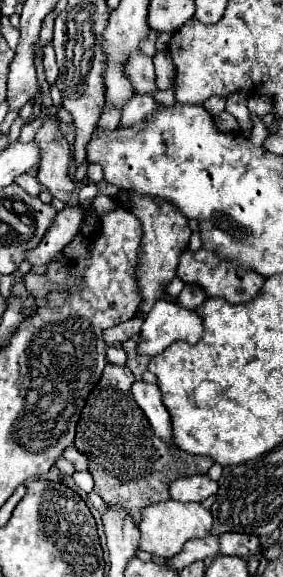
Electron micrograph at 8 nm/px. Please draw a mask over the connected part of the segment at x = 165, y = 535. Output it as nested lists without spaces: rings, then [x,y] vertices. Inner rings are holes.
[[[163,501],[157,505],[149,505],[143,511],[143,519],[139,525],[141,531],[141,549],[149,551],[155,557],[171,559],[177,553],[181,553],[183,545],[189,539],[203,539],[209,535],[213,525],[211,511],[207,511],[201,503],[179,503],[179,501]]]

